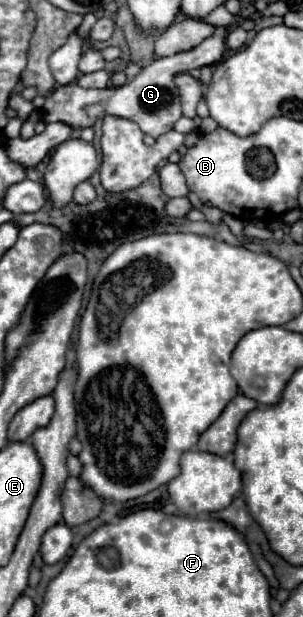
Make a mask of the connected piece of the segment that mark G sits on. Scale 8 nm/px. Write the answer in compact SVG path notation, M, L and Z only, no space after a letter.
M217 26L213 36L203 40L199 46L187 52L173 54L169 58L157 58L149 66L145 66L133 82L119 86L119 88L103 88L103 90L93 90L93 88L81 88L75 82L65 84L61 88L55 88L49 96L45 96L45 104L41 108L41 120L43 122L67 122L73 128L85 128L93 126L99 116L113 114L121 118L131 118L139 124L139 128L149 134L151 138L157 138L171 130L175 122L181 116L181 104L179 96L171 96L171 78L181 72L189 72L195 68L201 68L205 64L215 64L223 58L225 52L225 36L229 28Z

